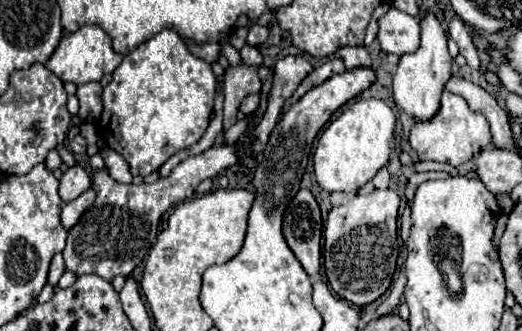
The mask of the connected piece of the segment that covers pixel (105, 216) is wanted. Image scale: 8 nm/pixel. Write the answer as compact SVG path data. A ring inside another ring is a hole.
M212 146L198 156L186 158L166 178L160 178L154 184L120 184L108 174L106 168L94 170L92 188L98 196L94 206L88 208L78 224L68 230L66 248L62 252L66 270L76 276L98 274L108 282L112 282L114 276L130 276L156 242L162 214L182 200L192 198L202 180L214 178L228 166L236 164L238 158L234 150L236 146Z

